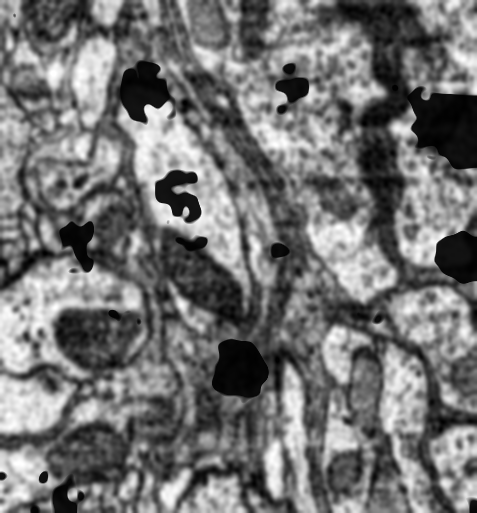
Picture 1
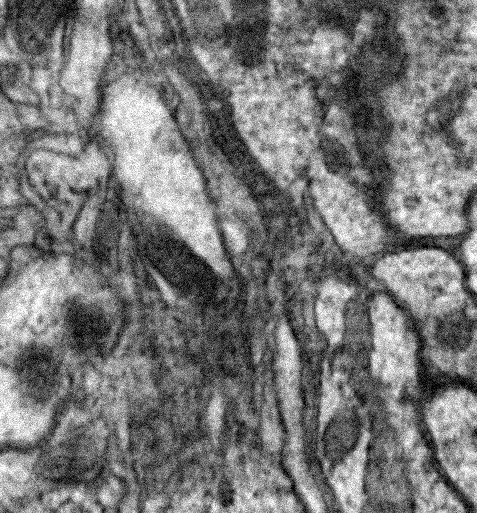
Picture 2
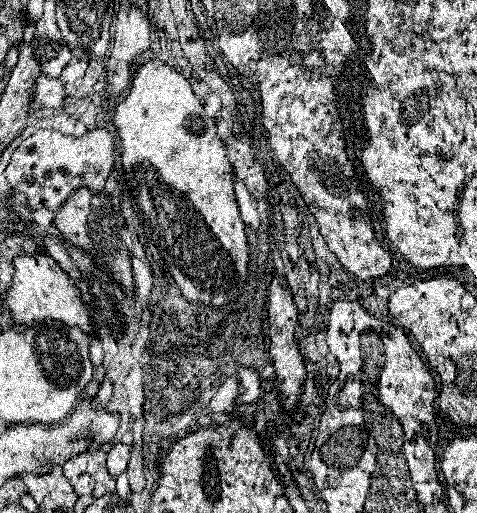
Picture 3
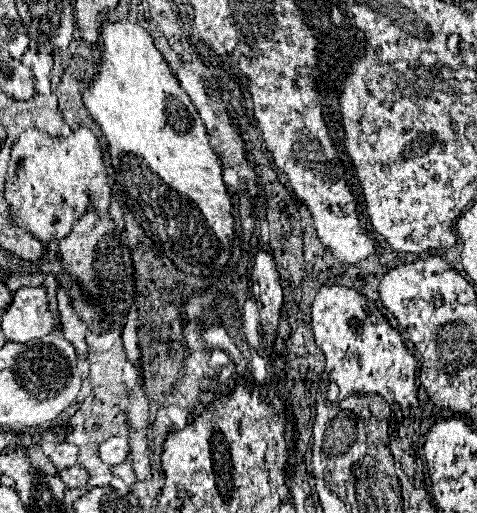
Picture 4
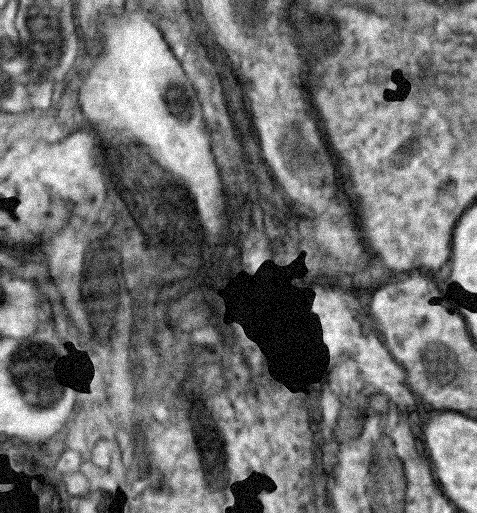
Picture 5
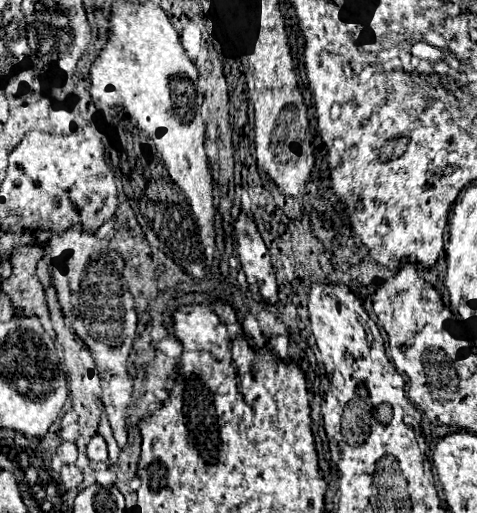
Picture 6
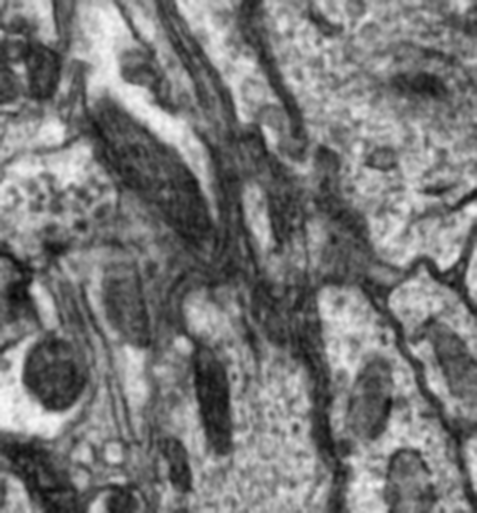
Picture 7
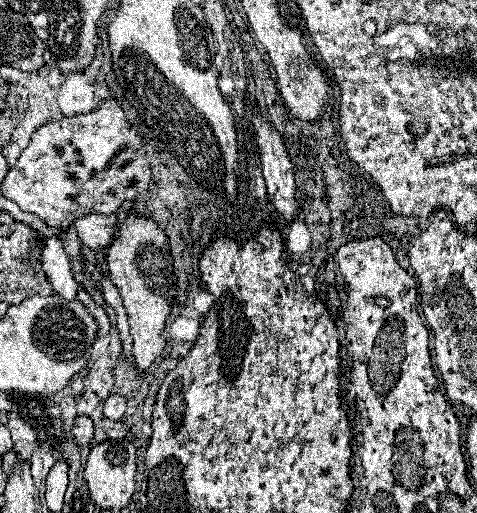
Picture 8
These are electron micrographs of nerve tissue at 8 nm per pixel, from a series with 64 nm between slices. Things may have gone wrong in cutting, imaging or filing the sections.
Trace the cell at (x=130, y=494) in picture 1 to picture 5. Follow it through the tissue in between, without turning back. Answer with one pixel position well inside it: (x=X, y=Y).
(x=102, y=456)

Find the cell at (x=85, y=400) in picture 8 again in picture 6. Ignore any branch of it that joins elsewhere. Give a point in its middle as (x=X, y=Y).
(x=68, y=453)

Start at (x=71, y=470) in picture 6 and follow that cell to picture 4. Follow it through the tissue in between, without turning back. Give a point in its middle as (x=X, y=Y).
(x=77, y=476)

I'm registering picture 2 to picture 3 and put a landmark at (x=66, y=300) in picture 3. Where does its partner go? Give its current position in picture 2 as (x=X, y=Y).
(x=58, y=316)

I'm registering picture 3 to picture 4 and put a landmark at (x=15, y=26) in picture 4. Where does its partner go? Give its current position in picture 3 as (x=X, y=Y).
(x=53, y=43)

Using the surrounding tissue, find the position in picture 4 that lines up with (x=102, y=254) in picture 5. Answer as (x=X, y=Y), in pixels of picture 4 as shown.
(x=113, y=259)

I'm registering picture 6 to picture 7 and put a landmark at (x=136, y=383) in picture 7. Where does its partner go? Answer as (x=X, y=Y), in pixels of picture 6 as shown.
(x=110, y=382)

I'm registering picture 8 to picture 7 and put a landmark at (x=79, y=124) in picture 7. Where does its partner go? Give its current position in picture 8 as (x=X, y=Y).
(x=109, y=84)

